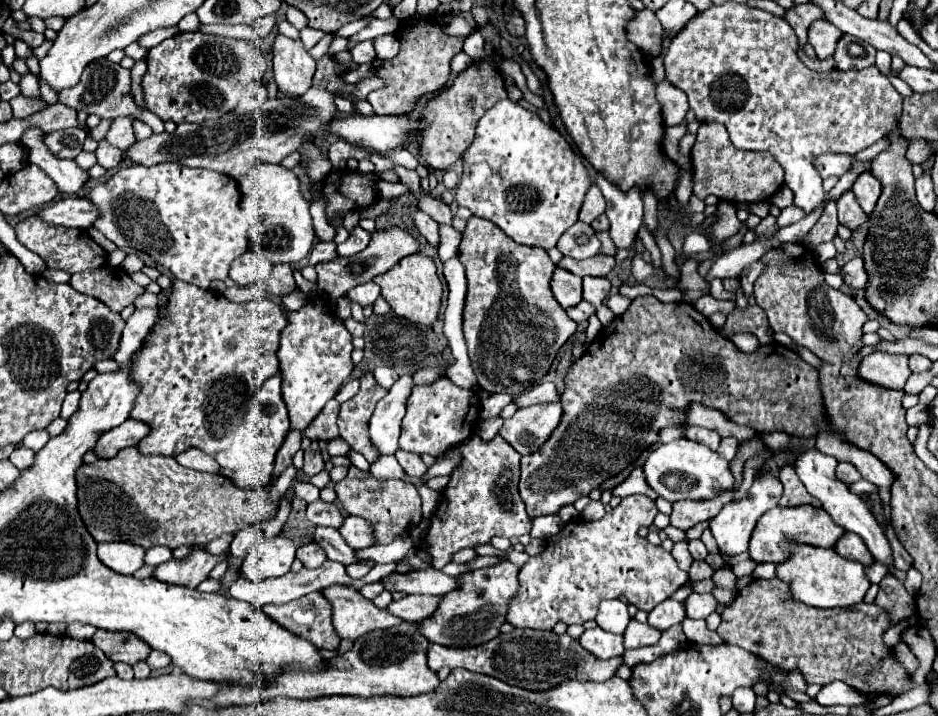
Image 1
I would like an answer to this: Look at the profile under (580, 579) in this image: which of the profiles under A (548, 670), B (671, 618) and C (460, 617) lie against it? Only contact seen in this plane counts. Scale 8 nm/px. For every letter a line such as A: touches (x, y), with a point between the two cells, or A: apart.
A: touches (533, 628)
B: touches (658, 604)
C: touches (513, 596)

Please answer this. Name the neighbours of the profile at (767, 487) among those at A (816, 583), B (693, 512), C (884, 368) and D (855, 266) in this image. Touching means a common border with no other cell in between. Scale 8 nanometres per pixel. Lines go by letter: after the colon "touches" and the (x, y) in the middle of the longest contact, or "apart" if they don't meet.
A: apart
B: touches (720, 510)
C: apart
D: apart

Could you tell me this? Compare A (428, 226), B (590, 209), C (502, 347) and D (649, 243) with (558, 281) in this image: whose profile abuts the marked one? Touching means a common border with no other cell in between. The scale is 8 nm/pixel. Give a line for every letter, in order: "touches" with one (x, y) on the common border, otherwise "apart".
A: apart
B: apart
C: touches (552, 292)
D: apart

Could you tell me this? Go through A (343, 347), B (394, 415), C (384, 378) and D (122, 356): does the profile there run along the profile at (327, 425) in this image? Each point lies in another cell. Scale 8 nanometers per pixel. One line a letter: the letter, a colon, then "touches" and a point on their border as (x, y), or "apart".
A: touches (317, 414)
B: apart
C: apart
D: apart

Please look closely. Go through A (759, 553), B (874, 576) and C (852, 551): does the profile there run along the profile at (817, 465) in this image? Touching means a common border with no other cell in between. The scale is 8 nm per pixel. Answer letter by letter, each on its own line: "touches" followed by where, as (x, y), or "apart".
A: touches (833, 520)
B: touches (882, 563)
C: touches (863, 541)

